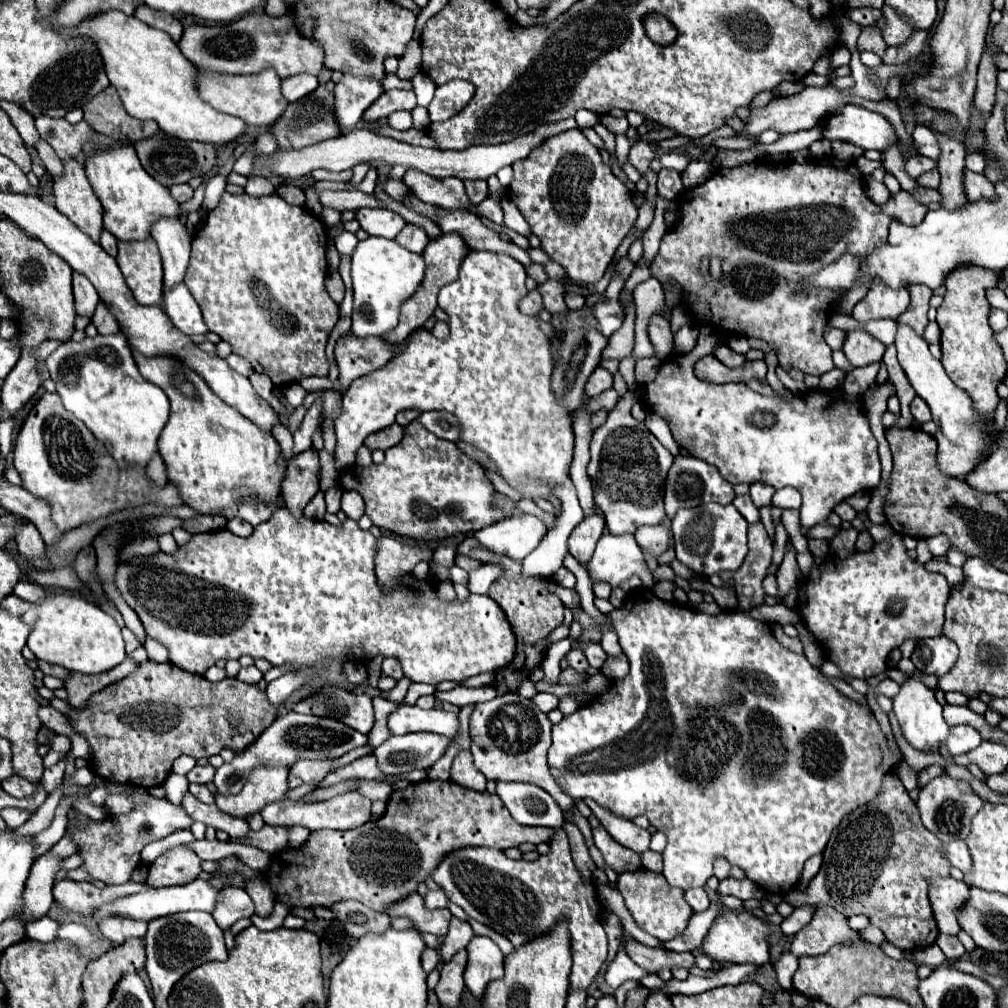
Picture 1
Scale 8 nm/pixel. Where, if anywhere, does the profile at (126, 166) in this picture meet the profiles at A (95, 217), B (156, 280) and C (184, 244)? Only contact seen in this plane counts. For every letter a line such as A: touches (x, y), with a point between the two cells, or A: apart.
A: touches (94, 192)
B: touches (133, 239)
C: touches (159, 219)

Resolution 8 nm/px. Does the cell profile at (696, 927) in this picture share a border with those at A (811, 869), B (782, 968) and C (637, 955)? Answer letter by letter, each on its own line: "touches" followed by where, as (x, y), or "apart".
A: apart
B: apart
C: touches (680, 952)

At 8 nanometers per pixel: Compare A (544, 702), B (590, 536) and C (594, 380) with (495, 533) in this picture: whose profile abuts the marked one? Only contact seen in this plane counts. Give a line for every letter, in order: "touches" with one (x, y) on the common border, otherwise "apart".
A: apart
B: apart
C: apart

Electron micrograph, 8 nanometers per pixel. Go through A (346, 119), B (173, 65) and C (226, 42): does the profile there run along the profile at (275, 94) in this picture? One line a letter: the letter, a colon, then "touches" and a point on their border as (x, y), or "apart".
A: apart
B: touches (213, 107)
C: touches (243, 74)

